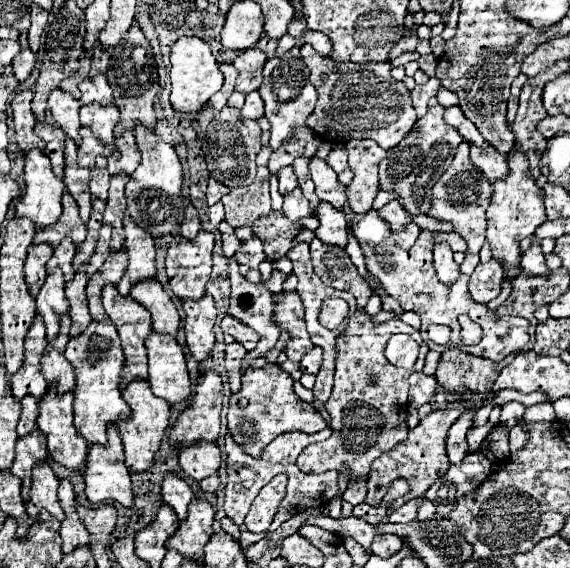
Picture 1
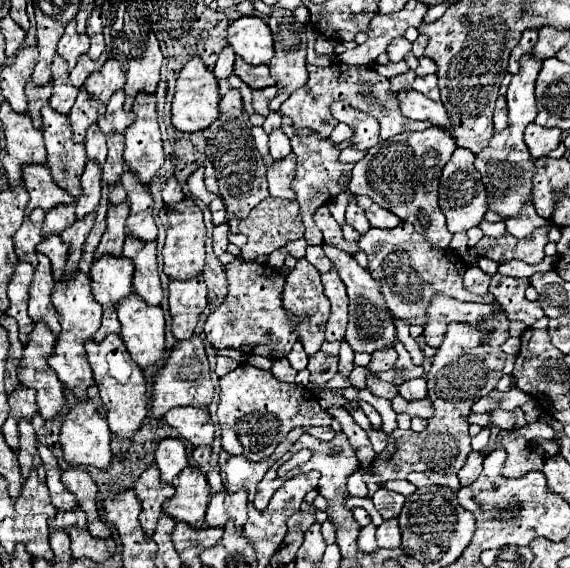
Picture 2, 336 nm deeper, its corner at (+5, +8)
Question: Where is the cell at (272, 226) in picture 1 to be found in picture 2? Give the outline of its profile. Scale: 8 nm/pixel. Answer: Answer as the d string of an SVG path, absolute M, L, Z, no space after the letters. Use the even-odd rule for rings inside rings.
M267 196L265 200L261 200L247 218L241 220L239 224L241 234L247 236L247 246L243 250L243 258L245 260L253 260L259 254L271 254L273 250L281 248L285 242L289 240L297 240L303 236L303 224L299 220L299 206L297 202L289 202L285 198L273 198Z

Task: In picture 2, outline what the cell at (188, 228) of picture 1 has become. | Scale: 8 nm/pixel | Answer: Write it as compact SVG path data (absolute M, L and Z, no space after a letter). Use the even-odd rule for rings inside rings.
M169 178L167 184L165 184L165 188L163 188L163 202L169 204L169 206L173 206L173 204L181 202L183 198L185 198L185 194L183 194L179 182L175 178Z

